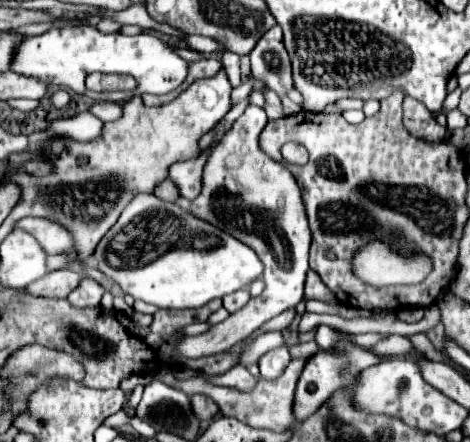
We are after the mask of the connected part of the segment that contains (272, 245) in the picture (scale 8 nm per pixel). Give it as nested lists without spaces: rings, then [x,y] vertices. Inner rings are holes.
[[[246,107],[242,117],[232,125],[226,137],[214,147],[202,175],[202,193],[192,203],[192,213],[210,221],[222,231],[234,235],[256,251],[264,263],[264,291],[252,297],[248,305],[232,313],[226,321],[212,325],[206,333],[196,337],[184,337],[174,349],[174,357],[200,359],[230,351],[234,345],[246,341],[266,321],[282,311],[296,307],[304,299],[304,281],[310,249],[310,229],[306,211],[302,205],[300,189],[292,173],[266,157],[258,145],[258,135],[266,127],[266,111],[262,107]],[[234,219],[234,227],[232,227]]]

